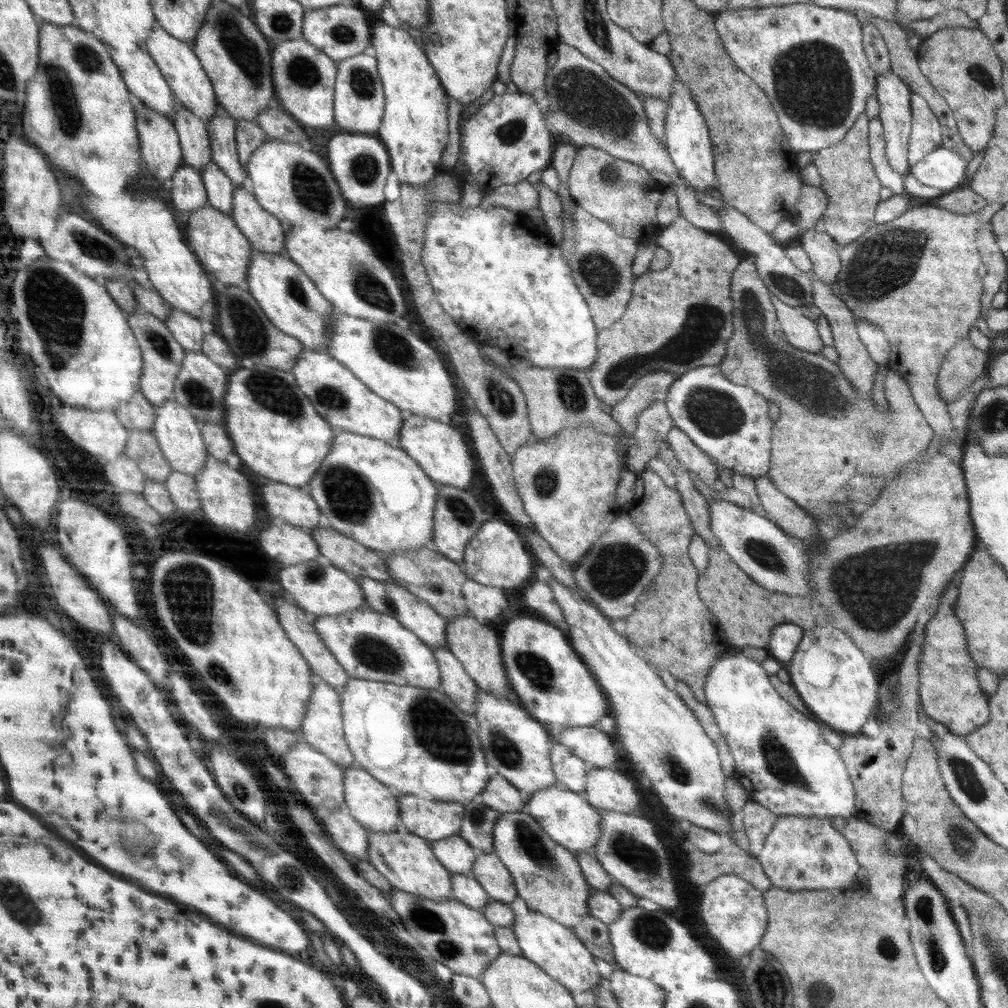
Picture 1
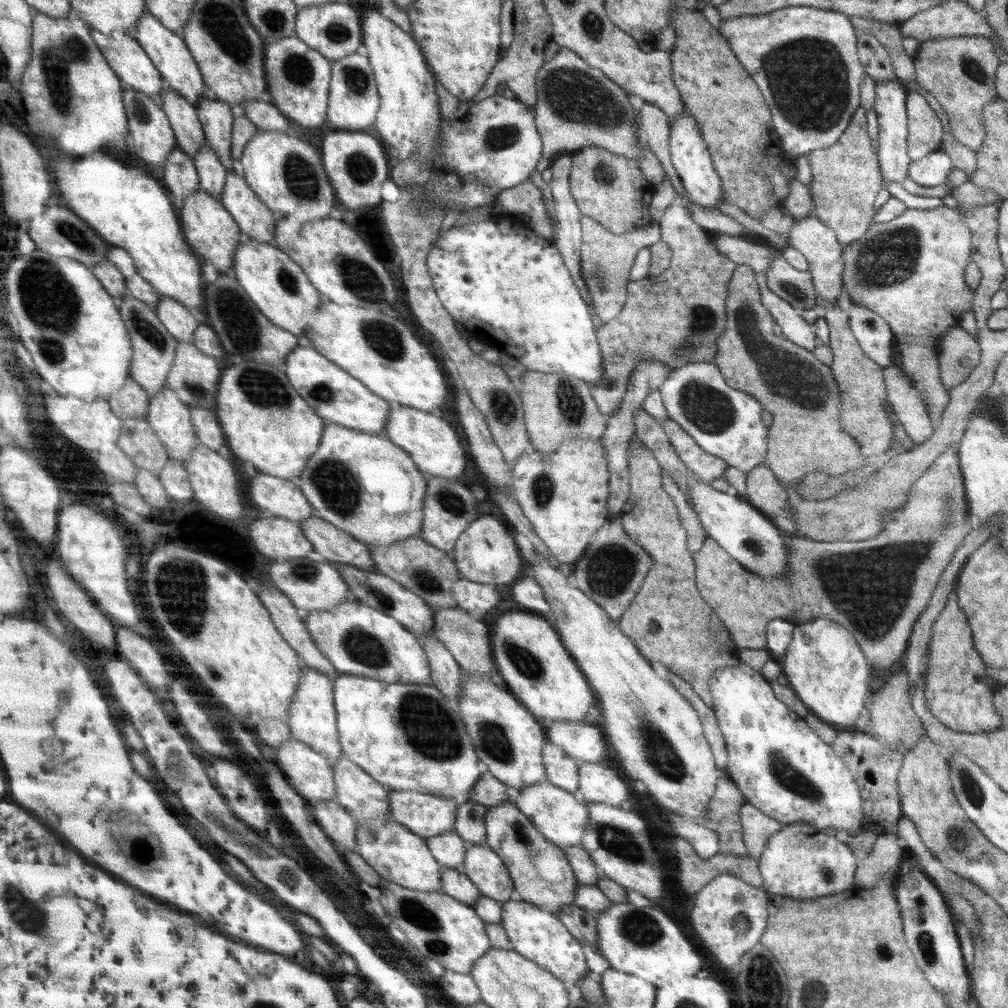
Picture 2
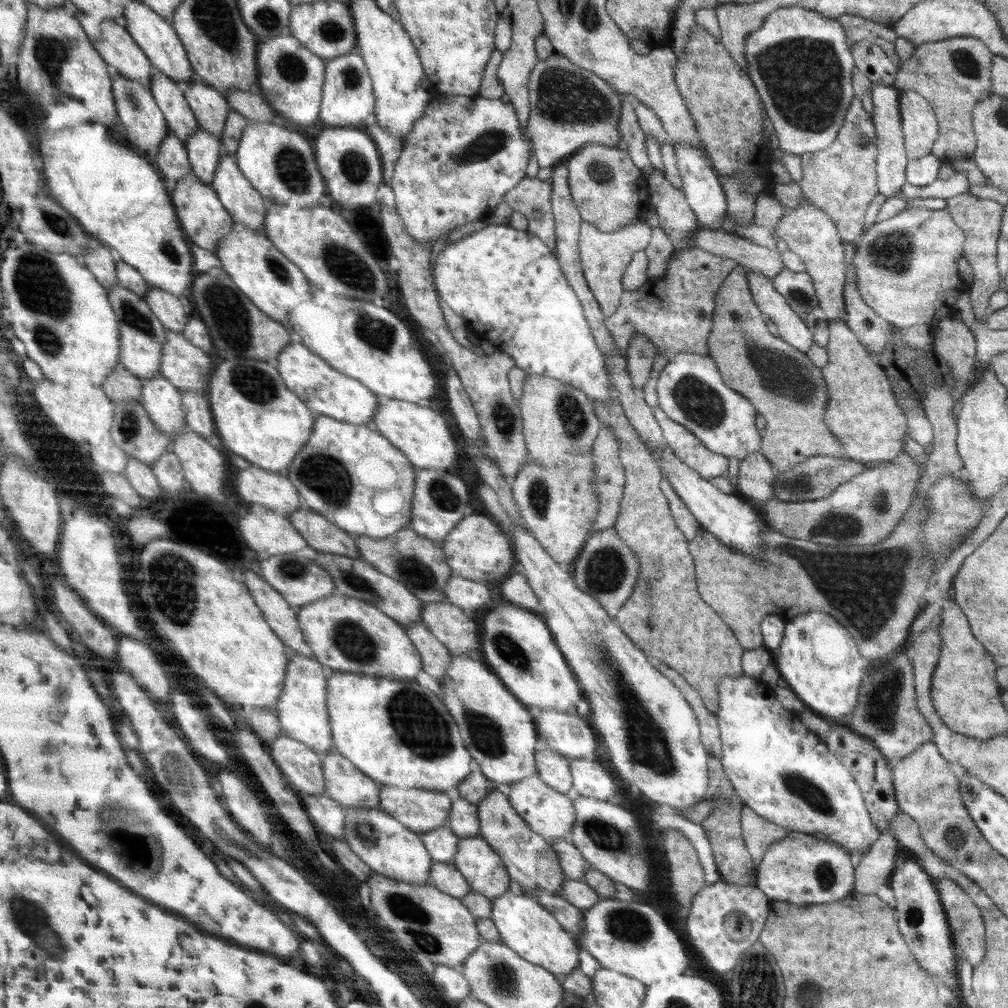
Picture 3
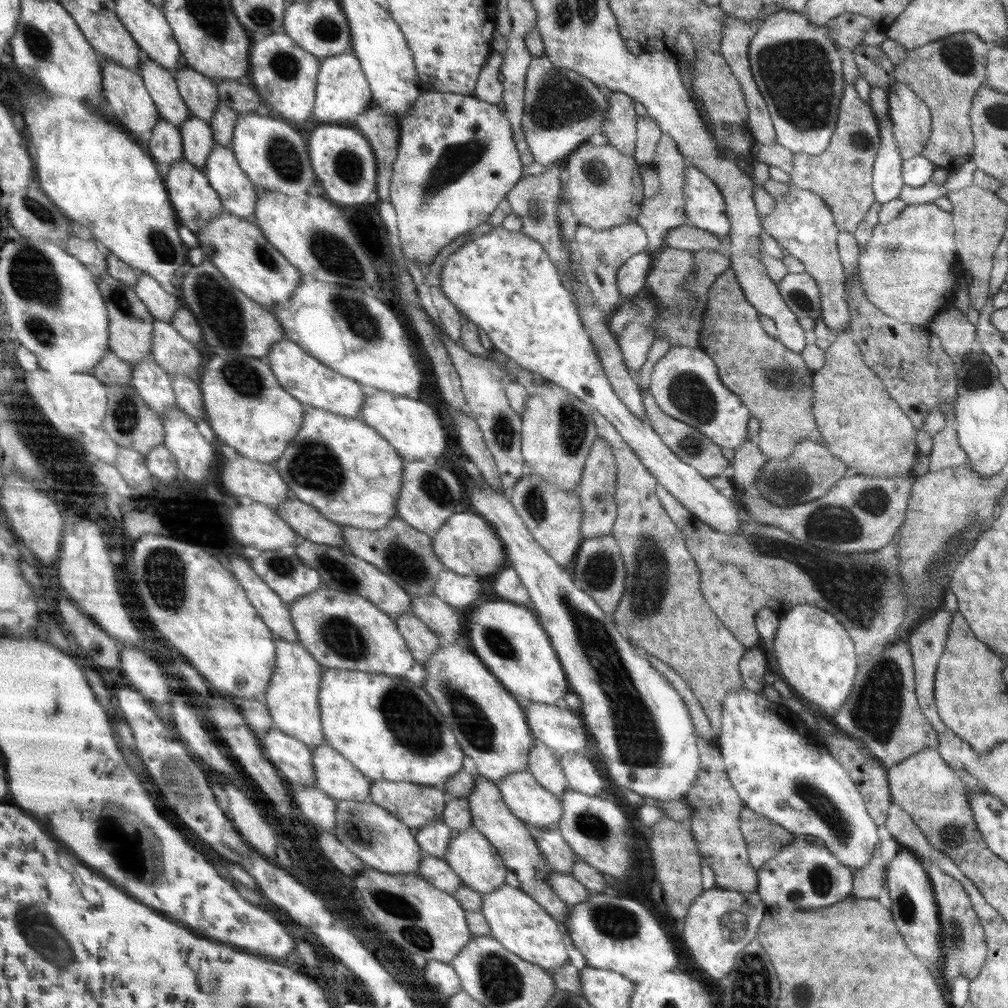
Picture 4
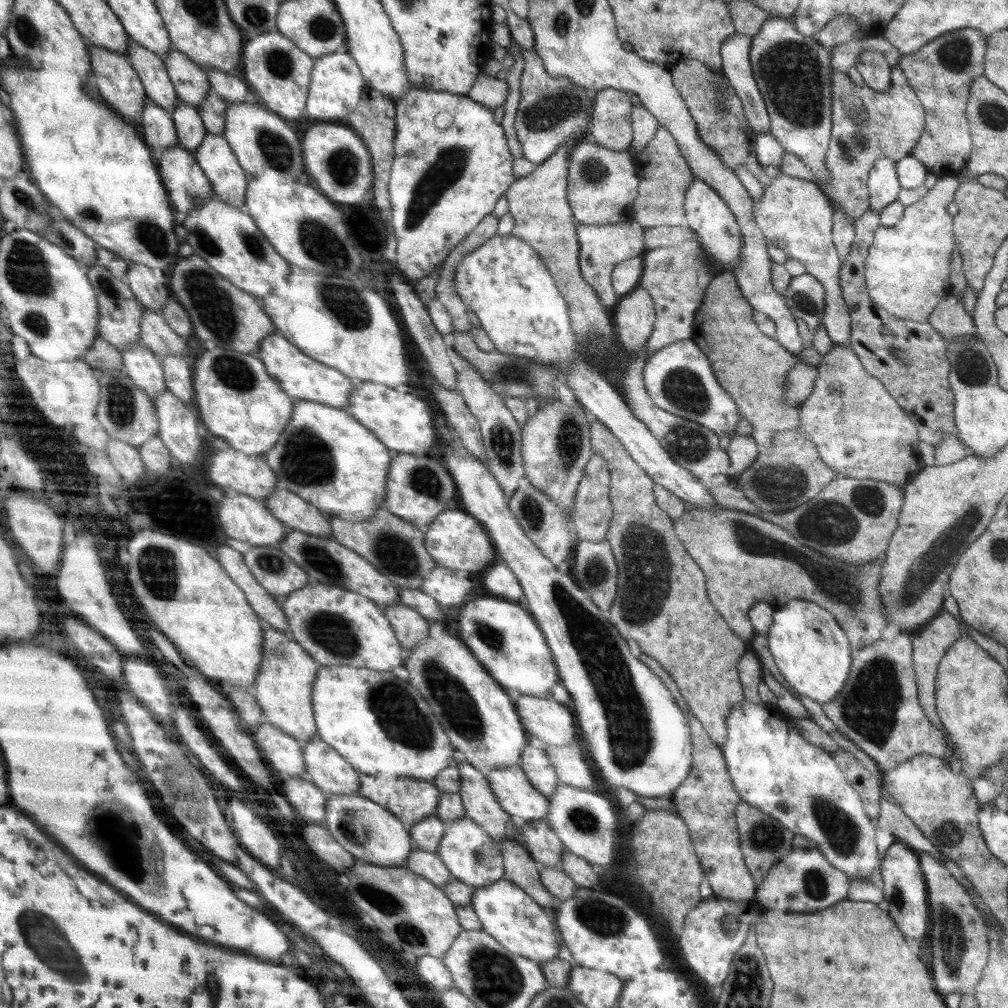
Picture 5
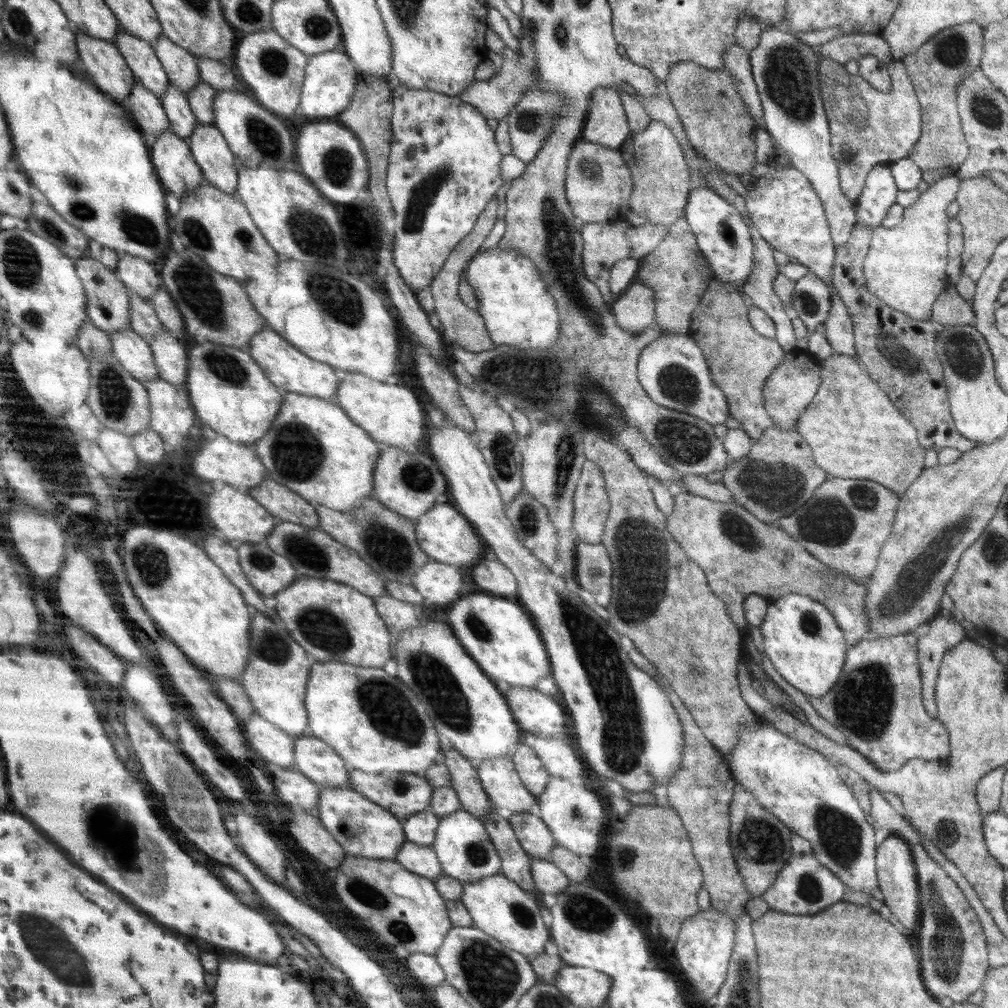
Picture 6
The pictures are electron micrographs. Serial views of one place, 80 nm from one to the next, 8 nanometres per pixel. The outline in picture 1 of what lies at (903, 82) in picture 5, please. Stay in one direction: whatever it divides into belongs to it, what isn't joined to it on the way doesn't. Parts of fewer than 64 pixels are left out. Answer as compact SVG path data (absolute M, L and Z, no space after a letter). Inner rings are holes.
M911 93L911 133L909 136L909 163L920 162L927 154L941 146L941 124L929 104L919 94ZM862 113L848 130L845 137L834 147L815 151L813 165L820 173L820 190L828 198L828 207L822 217L822 230L825 230L839 245L844 246L858 240L874 224L875 214L880 202L881 187L871 166L870 142L865 135L865 121L868 115Z

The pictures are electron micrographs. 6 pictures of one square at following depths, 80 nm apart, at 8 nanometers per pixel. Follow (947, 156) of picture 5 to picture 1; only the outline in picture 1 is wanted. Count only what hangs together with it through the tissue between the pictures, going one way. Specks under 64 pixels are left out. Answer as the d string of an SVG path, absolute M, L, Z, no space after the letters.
M977 28L942 29L924 38L916 51L922 74L928 79L928 82L931 82L933 89L944 97L947 105L952 109L960 138L974 152L983 150L993 135L995 110L1007 103L1002 88L1003 62L992 48L989 38Z

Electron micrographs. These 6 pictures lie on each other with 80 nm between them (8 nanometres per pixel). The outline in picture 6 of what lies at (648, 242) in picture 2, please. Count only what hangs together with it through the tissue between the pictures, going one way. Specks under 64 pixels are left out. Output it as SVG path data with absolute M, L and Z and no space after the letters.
M623 219L614 223L580 224L583 239L583 269L586 278L593 282L607 303L610 300L609 274L616 261L630 257L630 244L625 232L632 228Z

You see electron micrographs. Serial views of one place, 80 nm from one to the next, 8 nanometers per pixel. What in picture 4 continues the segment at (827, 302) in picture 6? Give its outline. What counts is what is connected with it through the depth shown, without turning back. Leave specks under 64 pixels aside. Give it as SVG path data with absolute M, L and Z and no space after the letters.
M806 271L800 274L785 274L777 287L797 319L811 318L816 322L818 318L822 318L820 291L811 274Z

